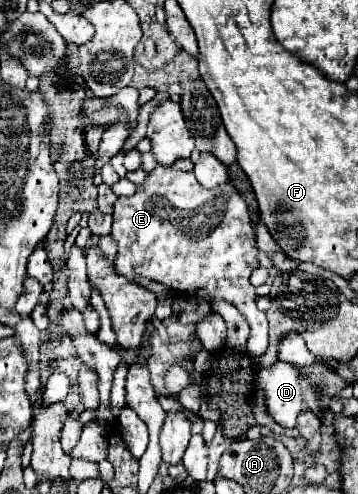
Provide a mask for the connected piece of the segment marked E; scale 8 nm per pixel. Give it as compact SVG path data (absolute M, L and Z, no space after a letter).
M156 166L144 184L138 186L136 194L130 198L118 198L114 204L114 224L112 224L112 238L118 244L116 256L116 272L132 280L136 274L162 282L172 292L192 294L206 300L222 298L234 304L240 314L250 324L250 340L248 352L252 356L262 356L268 346L268 320L256 308L254 286L250 284L250 274L258 268L256 248L254 248L254 226L248 216L246 202L236 192L236 188L226 182L218 188L204 188L194 172L178 172L168 166Z

